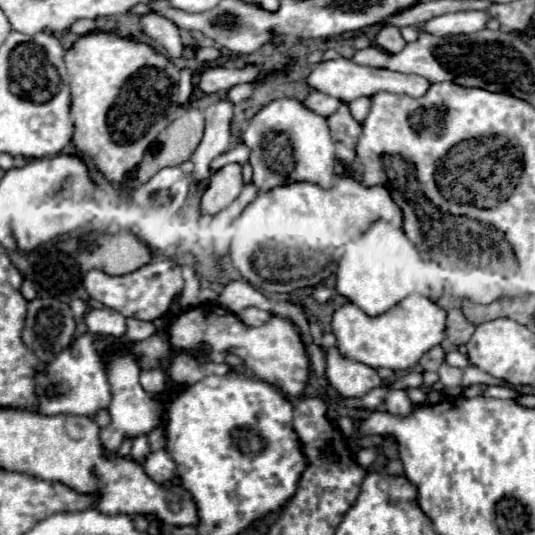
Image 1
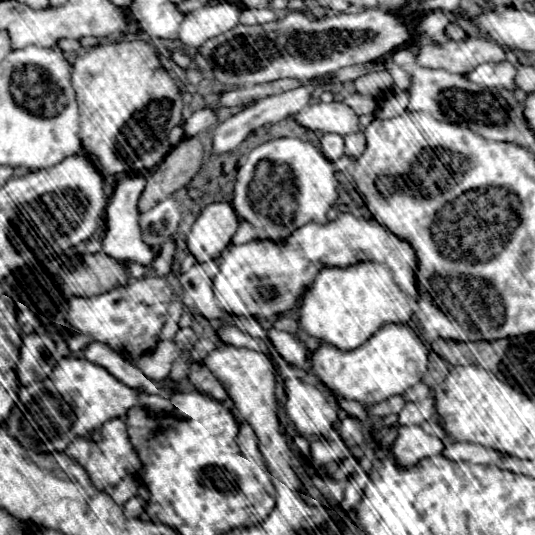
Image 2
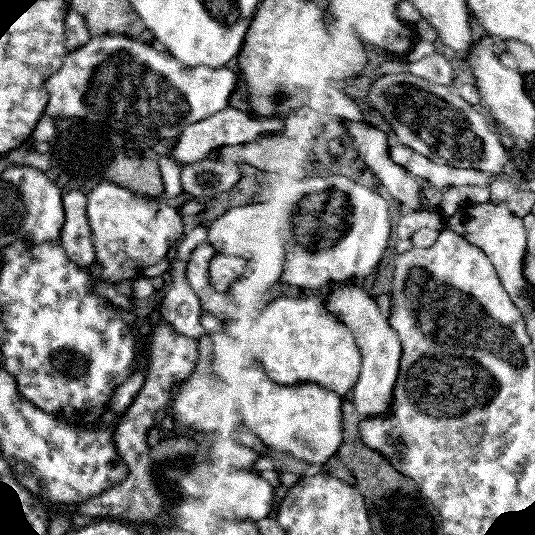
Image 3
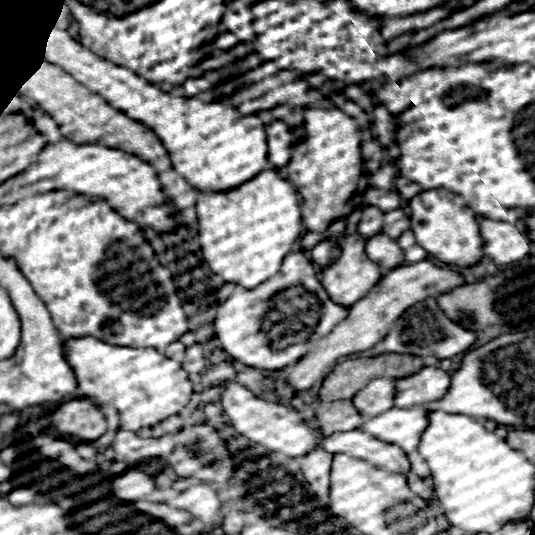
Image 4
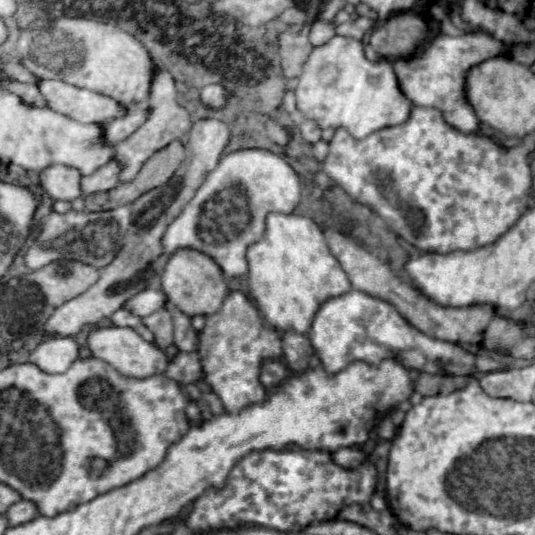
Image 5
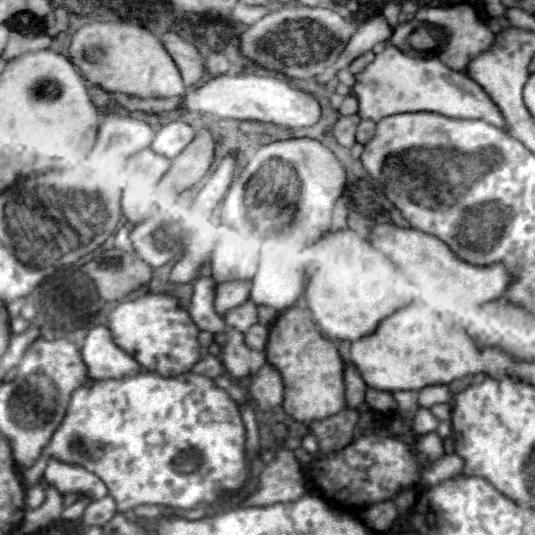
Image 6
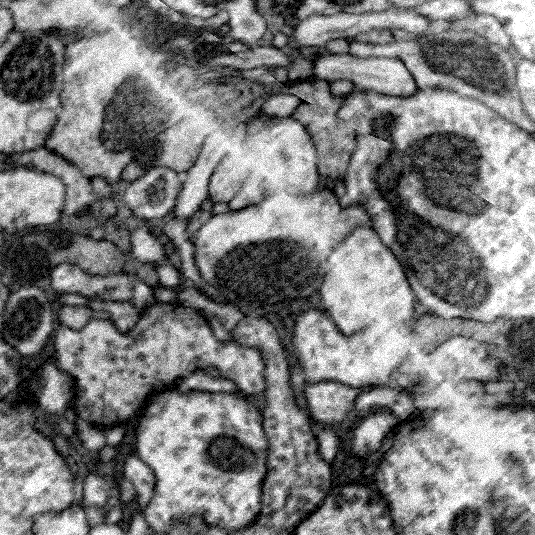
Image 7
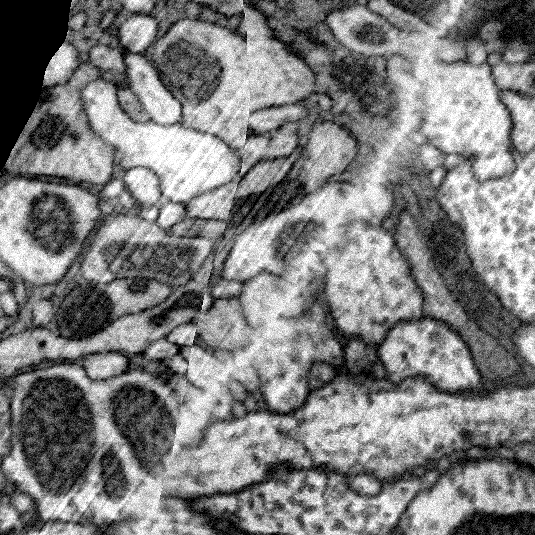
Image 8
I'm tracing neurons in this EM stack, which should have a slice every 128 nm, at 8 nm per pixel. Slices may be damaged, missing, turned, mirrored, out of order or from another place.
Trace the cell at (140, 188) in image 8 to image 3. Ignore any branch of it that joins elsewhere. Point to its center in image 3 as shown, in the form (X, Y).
(231, 126)

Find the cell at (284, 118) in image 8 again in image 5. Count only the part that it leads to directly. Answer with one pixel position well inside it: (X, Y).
(115, 132)

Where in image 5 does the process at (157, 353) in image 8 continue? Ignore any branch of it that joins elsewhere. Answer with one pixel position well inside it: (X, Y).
(123, 318)

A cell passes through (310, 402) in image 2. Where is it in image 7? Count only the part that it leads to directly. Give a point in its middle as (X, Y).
(329, 403)

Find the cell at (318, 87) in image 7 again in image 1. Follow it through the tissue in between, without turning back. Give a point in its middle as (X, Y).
(346, 132)

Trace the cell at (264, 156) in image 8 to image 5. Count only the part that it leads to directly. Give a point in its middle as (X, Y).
(167, 122)

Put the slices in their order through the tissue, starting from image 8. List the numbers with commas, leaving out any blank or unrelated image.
8, 5, 4, 6, 3, 2, 1, 7

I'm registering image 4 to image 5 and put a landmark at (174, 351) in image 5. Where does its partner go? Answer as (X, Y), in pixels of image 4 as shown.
(390, 198)

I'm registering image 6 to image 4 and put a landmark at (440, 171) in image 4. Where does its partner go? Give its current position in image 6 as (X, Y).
(191, 394)

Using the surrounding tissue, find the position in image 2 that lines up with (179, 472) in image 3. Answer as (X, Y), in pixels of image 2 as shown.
(334, 464)

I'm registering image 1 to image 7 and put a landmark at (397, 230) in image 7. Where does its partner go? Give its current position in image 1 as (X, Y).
(417, 222)

